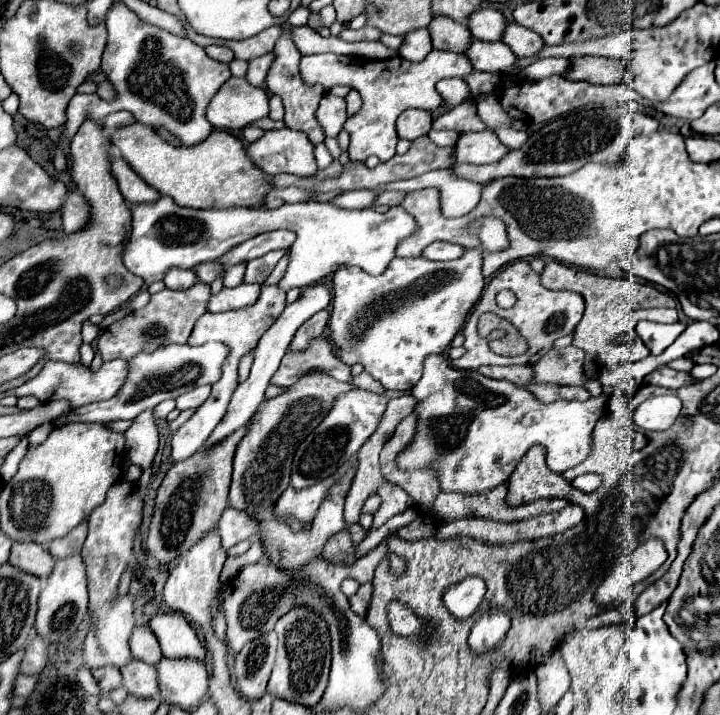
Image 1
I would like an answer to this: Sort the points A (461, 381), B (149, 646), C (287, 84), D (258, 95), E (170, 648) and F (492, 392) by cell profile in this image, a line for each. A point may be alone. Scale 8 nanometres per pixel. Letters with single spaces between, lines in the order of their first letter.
A F
B
C
D
E

